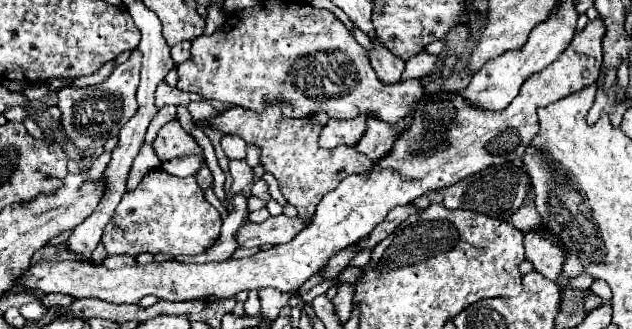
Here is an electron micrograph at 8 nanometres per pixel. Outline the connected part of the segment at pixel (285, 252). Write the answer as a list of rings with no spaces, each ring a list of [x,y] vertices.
[[[596,17],[594,21],[588,21],[588,25],[574,35],[568,49],[564,49],[562,55],[546,69],[530,75],[522,83],[518,97],[514,97],[514,101],[502,111],[472,105],[460,93],[450,91],[436,91],[434,95],[424,97],[412,113],[410,127],[396,137],[390,153],[380,157],[368,173],[348,175],[332,193],[326,193],[316,207],[314,221],[284,245],[274,245],[268,251],[258,251],[256,255],[244,259],[226,259],[206,265],[162,261],[106,269],[104,265],[88,261],[50,261],[30,265],[20,283],[44,293],[68,293],[76,299],[96,297],[108,303],[138,303],[146,295],[154,295],[164,301],[192,301],[206,297],[230,299],[238,291],[260,291],[266,287],[274,287],[284,293],[296,291],[310,279],[310,275],[320,271],[332,255],[370,235],[396,205],[408,205],[428,191],[454,185],[458,179],[478,173],[490,165],[510,163],[512,159],[522,157],[526,145],[538,133],[536,109],[598,79],[604,37],[604,19]]]

